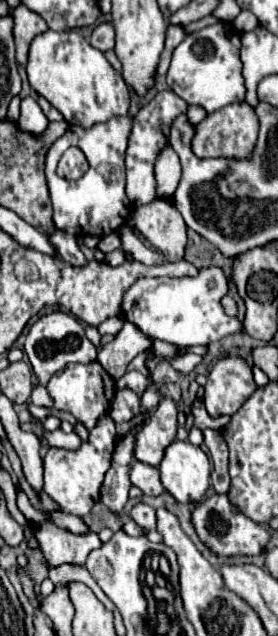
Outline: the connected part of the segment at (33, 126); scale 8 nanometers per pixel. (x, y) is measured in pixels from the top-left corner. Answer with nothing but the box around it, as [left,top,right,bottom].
[18,97,50,133]

